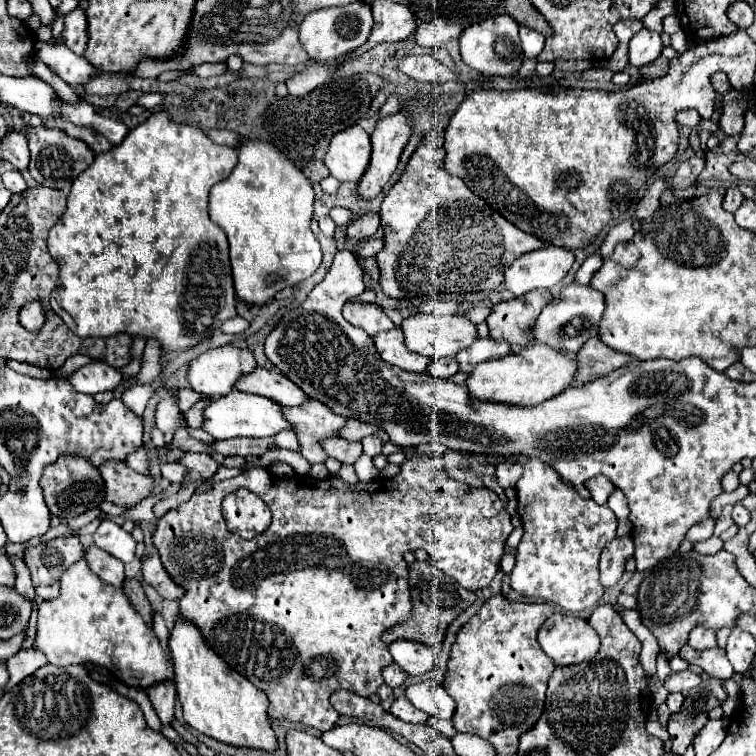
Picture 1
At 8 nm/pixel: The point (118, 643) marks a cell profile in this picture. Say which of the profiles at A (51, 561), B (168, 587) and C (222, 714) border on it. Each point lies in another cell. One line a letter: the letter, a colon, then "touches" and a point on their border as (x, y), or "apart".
A: touches (69, 567)
B: apart
C: touches (173, 672)

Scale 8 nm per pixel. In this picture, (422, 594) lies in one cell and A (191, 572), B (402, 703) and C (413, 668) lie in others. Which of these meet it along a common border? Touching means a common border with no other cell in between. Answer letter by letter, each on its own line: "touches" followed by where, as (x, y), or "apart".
A: touches (410, 612)
B: apart
C: touches (415, 642)

